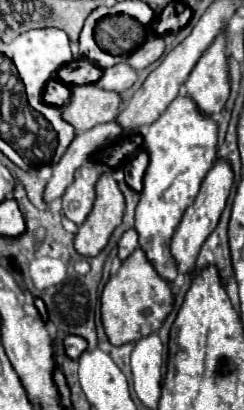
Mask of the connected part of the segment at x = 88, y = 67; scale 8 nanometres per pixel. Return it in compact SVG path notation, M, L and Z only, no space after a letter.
M76 59L76 61L60 67L60 71L56 75L62 83L68 83L74 87L74 85L96 83L102 77L102 69L88 59Z

